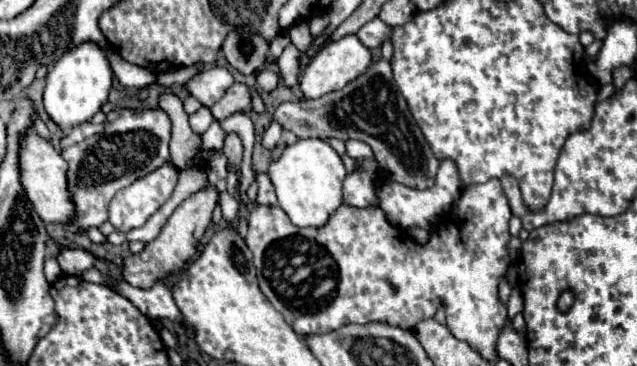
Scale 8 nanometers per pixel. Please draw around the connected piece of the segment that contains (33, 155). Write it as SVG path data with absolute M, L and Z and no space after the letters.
M28 128L28 132L20 136L20 184L44 222L66 224L70 220L74 206L70 202L70 192L66 190L66 168L66 160L54 150L52 142L42 138L34 128Z

